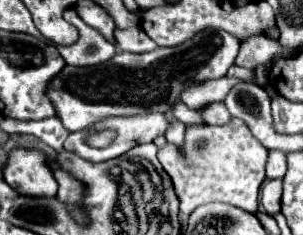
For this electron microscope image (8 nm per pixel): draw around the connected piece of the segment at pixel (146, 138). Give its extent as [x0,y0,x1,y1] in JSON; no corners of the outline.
[65,113,167,161]

